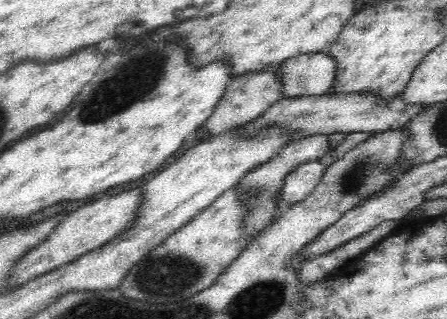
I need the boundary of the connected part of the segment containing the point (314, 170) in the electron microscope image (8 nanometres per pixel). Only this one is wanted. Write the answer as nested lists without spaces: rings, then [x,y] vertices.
[[[311,160],[310,163],[299,164],[283,180],[282,200],[291,205],[305,200],[319,184],[322,173],[325,171],[326,168],[320,160]]]

